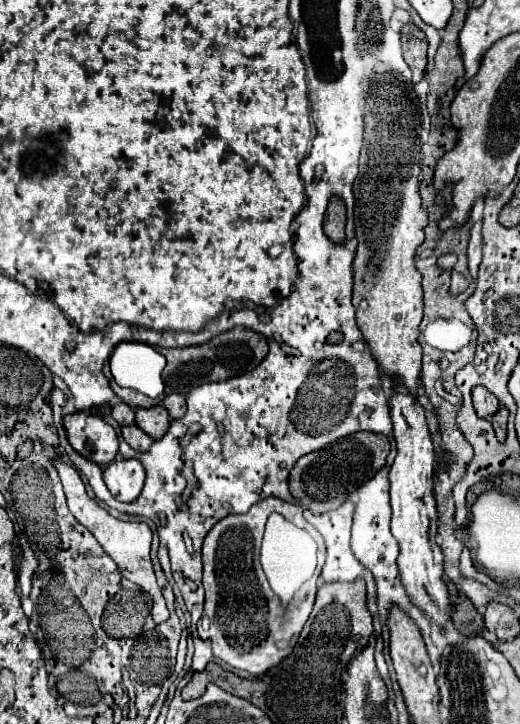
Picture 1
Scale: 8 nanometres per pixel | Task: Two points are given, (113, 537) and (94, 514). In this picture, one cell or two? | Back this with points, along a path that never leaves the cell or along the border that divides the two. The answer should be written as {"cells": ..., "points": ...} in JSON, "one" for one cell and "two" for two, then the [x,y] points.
{"cells":"one","points":[[109,522]]}

